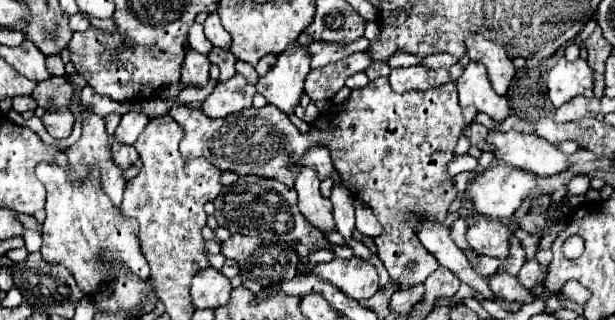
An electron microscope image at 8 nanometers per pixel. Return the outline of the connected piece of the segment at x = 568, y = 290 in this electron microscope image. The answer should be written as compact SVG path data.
M574 280L566 282L566 286L564 286L562 294L564 294L564 296L568 296L568 298L572 298L572 300L576 300L578 304L584 304L584 302L586 302L586 298L588 298L588 290L586 290L580 282L574 282Z

